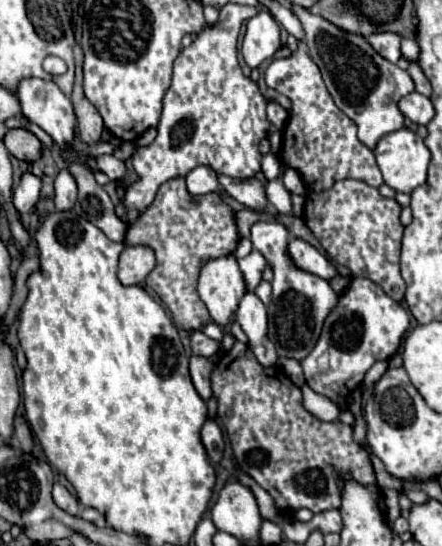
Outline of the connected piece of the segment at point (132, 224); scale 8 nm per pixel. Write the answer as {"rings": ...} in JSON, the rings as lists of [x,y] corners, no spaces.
{"rings":[[[175,177],[161,185],[155,201],[139,213],[135,221],[127,219],[127,207],[123,201],[115,207],[115,213],[127,223],[125,245],[149,245],[155,251],[157,265],[145,279],[145,285],[151,287],[167,305],[173,323],[185,331],[205,327],[209,323],[209,311],[197,295],[197,277],[205,261],[231,255],[237,249],[239,231],[231,207],[219,197],[219,193],[207,193],[205,197],[191,195],[185,179]]]}

